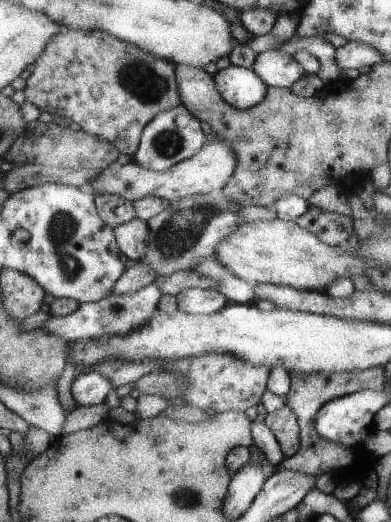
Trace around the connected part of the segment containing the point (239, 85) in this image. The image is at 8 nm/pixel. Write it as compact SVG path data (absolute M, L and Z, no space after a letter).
M233 64L225 66L215 77L217 89L227 103L250 109L267 97L269 86L253 68Z

